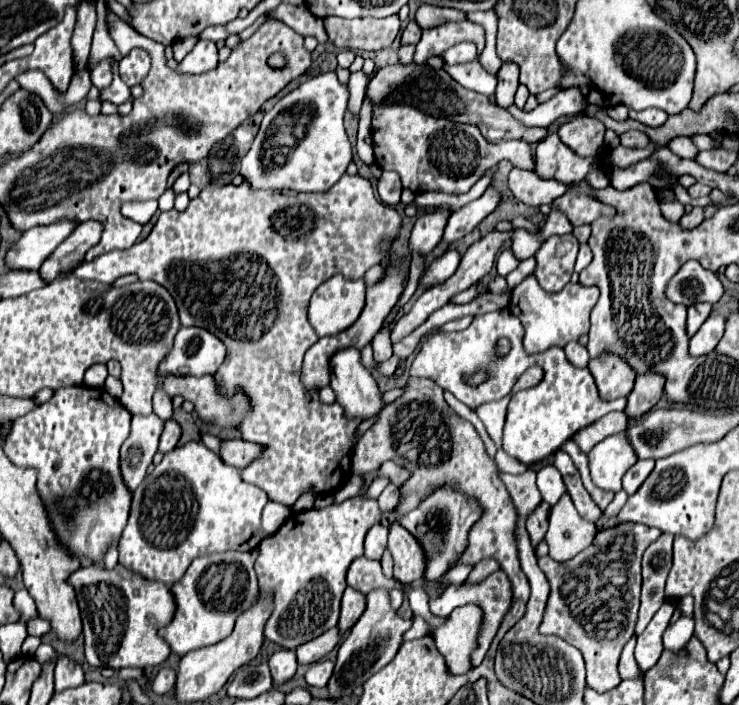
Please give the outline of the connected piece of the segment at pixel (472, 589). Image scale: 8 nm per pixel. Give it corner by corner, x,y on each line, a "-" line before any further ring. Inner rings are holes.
498,570
498,572
490,574
488,578
484,578
478,584
468,584
468,582
452,584
444,592
444,596
438,596
436,600
430,602
430,612
434,616
438,616
438,618
446,618
446,616
450,616
450,612
454,608
464,606
464,604
476,604
476,606
482,608
482,612
484,612
484,626
480,626
478,648
472,652
472,666
478,666
484,660
484,656
486,656
486,652
490,648
490,642
494,640
494,636
496,636
496,632
498,632
498,628
500,628
500,624
502,624
502,620
504,620
504,616
506,616
506,612
510,608
510,602
512,602
512,584
510,584
506,572
504,570

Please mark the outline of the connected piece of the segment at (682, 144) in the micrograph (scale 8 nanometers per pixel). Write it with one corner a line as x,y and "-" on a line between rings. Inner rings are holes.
676,138
676,140
672,140
670,142
670,150
674,152
674,154
678,154
680,158
686,158
686,160
696,160
696,156
698,156
698,148
694,146
694,142
692,140
688,140
688,138

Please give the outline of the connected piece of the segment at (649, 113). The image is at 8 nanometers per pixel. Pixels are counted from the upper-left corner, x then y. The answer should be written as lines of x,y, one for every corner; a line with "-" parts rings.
650,108
646,112
636,112
635,110
629,109
629,118
634,118
646,126
660,126
668,116
664,114
664,111

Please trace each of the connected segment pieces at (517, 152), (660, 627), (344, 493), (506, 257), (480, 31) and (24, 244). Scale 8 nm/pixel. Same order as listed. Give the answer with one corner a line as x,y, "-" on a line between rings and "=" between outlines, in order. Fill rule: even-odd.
388,100
372,110
372,142
376,164
382,170
398,172
402,186
414,194
428,190
464,194
490,166
500,160
510,160
516,168
534,170
530,146
522,140
490,144
476,126
454,124
450,120
424,114
408,104
388,104
=
664,602
662,608
654,614
650,624
646,626
646,630
638,636
634,658
638,662
640,674
650,670
658,662
658,658
662,654
662,634
666,630
666,626
670,624
672,612
674,612
674,606
670,602
=
350,476
350,480
348,480
344,486
340,486
340,488
336,490
336,494
334,494
334,502
340,504
340,502
344,502
344,500
356,496
356,492
360,490
360,486
362,486
360,476
=
504,250
496,260
496,272
498,276
508,276
518,266
518,260
512,256
510,250
=
448,22
430,30
422,32
420,42
416,44
414,62
424,64
430,56
438,56
440,52
448,50
450,46
470,40
474,42
480,55
485,47
485,30
474,22
=
60,220
50,226
26,230
6,252
6,266
10,270
38,270
50,252
54,252
56,244
60,244
74,228
74,222

